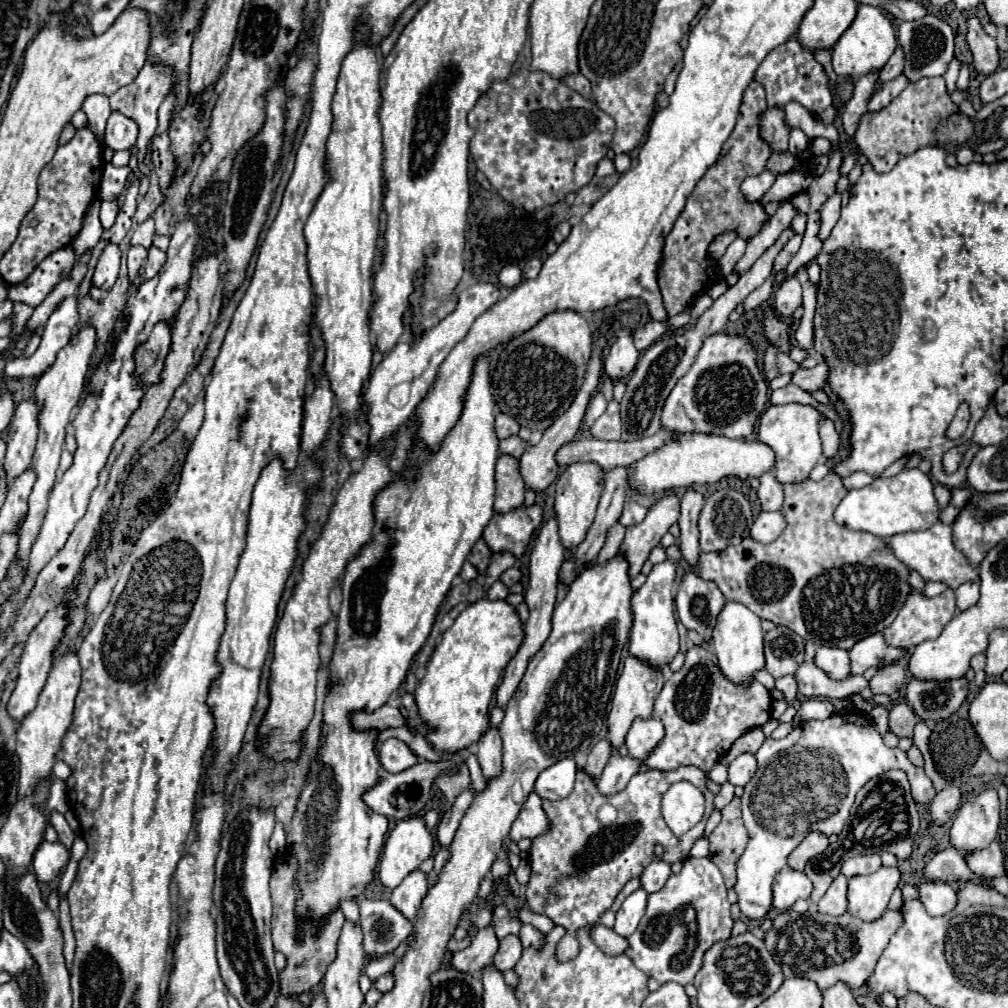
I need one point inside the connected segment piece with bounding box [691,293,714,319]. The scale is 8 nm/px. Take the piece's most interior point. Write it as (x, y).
(704, 302)

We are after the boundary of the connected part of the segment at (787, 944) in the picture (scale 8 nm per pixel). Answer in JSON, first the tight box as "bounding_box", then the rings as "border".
{"bounding_box":[764,911,904,991],"border":[[[786,911],[774,919],[774,927],[768,931],[764,943],[782,965],[786,977],[812,979],[822,991],[832,987],[836,981],[844,981],[852,989],[860,989],[868,985],[868,977],[872,977],[876,961],[886,949],[892,933],[896,933],[902,923],[904,915],[900,911],[886,911],[872,923],[860,921],[850,913],[830,917],[818,911],[808,911],[804,915]]]}

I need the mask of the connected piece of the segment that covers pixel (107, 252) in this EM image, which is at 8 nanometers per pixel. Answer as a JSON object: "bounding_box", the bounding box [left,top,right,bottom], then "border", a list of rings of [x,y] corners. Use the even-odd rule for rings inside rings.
{"bounding_box":[92,243,120,289],"border":[[[108,243],[96,263],[96,271],[92,277],[94,285],[110,289],[118,277],[118,269],[120,269],[120,247],[116,243]]]}

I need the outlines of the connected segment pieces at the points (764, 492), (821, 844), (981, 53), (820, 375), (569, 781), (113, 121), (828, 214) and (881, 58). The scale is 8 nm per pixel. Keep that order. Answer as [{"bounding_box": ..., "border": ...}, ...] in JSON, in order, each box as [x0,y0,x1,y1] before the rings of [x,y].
[{"bounding_box":[758,473,784,511],"border":[[[764,473],[764,475],[760,477],[758,499],[760,499],[764,511],[780,511],[780,509],[782,509],[784,489],[782,489],[782,483],[776,481],[774,473]]]},{"bounding_box":[788,831,828,871],"border":[[[814,831],[814,833],[810,833],[810,835],[790,853],[788,865],[790,865],[792,869],[796,869],[796,871],[804,871],[804,865],[806,865],[812,857],[820,855],[826,847],[828,847],[828,837],[826,837],[824,833]]]},{"bounding_box":[968,17,998,75],"border":[[[976,17],[968,19],[968,47],[972,51],[972,65],[982,75],[992,75],[998,71],[998,47],[996,39],[988,37],[982,31],[982,25]]]},{"bounding_box":[792,357,830,393],"border":[[[820,357],[820,363],[814,369],[800,369],[800,371],[796,371],[794,377],[792,377],[792,383],[802,387],[804,391],[814,393],[818,389],[826,389],[828,387],[828,373],[830,373],[830,367]]]},{"bounding_box":[534,759,576,799],"border":[[[562,759],[548,769],[544,769],[538,779],[534,791],[542,799],[564,799],[570,795],[576,777],[576,763],[574,759]]]},{"bounding_box":[106,113,138,151],"border":[[[112,113],[106,125],[106,145],[112,147],[114,151],[130,149],[136,145],[138,137],[138,125],[130,117],[124,117],[122,113]]]},{"bounding_box":[820,193,842,239],"border":[[[836,193],[832,195],[824,205],[822,205],[822,227],[820,227],[820,239],[826,239],[832,231],[832,227],[836,225],[838,217],[840,217],[840,203],[842,203],[842,195]]]},{"bounding_box":[832,5,898,81],"border":[[[860,5],[856,19],[852,21],[848,31],[838,39],[838,43],[832,49],[832,65],[834,65],[836,75],[842,75],[842,77],[856,81],[864,73],[880,71],[888,63],[888,59],[892,57],[896,47],[898,47],[896,31],[890,23],[890,19],[878,7]]]}]

